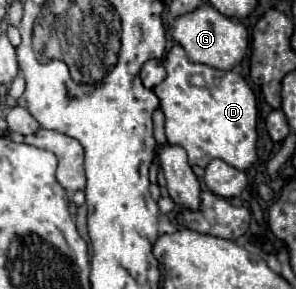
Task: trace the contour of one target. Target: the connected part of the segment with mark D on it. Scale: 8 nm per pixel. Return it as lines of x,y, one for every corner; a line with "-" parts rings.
176,44
164,58
164,68
168,72
166,80
154,88
154,94
160,100
160,108
166,116
166,138
170,144
178,144
188,152
188,162
192,166
206,168
210,160
220,158
238,170
246,170
256,160
256,98
246,80
232,70
218,70
206,64
192,64
186,58
186,52
180,44

